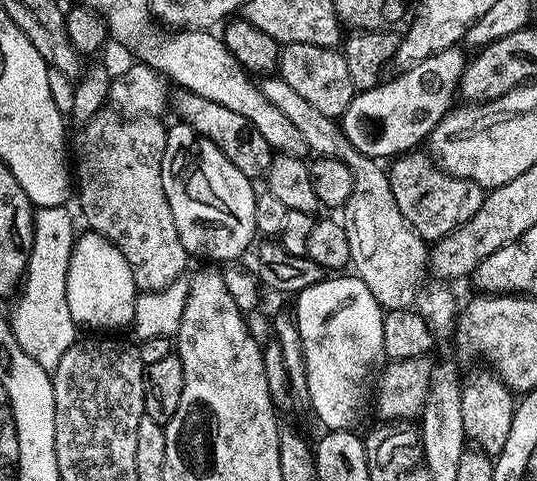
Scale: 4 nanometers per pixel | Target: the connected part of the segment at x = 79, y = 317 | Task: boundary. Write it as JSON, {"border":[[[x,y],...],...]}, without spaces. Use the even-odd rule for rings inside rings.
{"border":[[[89,231],[76,238],[73,243],[73,255],[70,259],[67,275],[67,303],[71,315],[78,326],[90,325],[93,329],[117,329],[120,325],[128,326],[135,315],[138,287],[133,278],[133,269],[129,266],[123,251],[103,233]]]}

